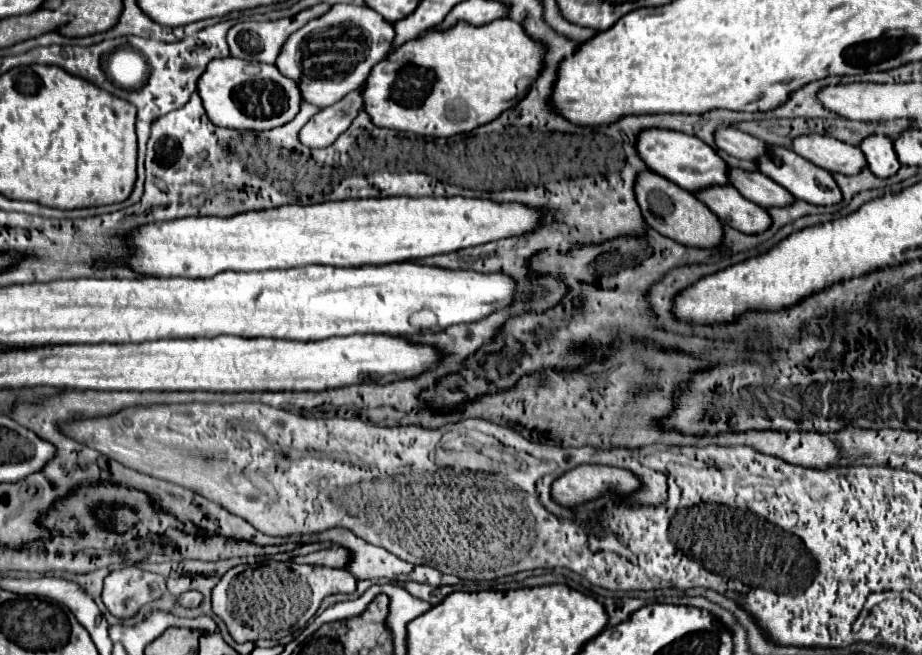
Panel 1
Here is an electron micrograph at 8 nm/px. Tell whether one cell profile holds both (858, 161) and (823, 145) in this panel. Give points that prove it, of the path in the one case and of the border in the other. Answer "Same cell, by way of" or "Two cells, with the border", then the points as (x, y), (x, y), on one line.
Same cell, by way of (841, 154)

